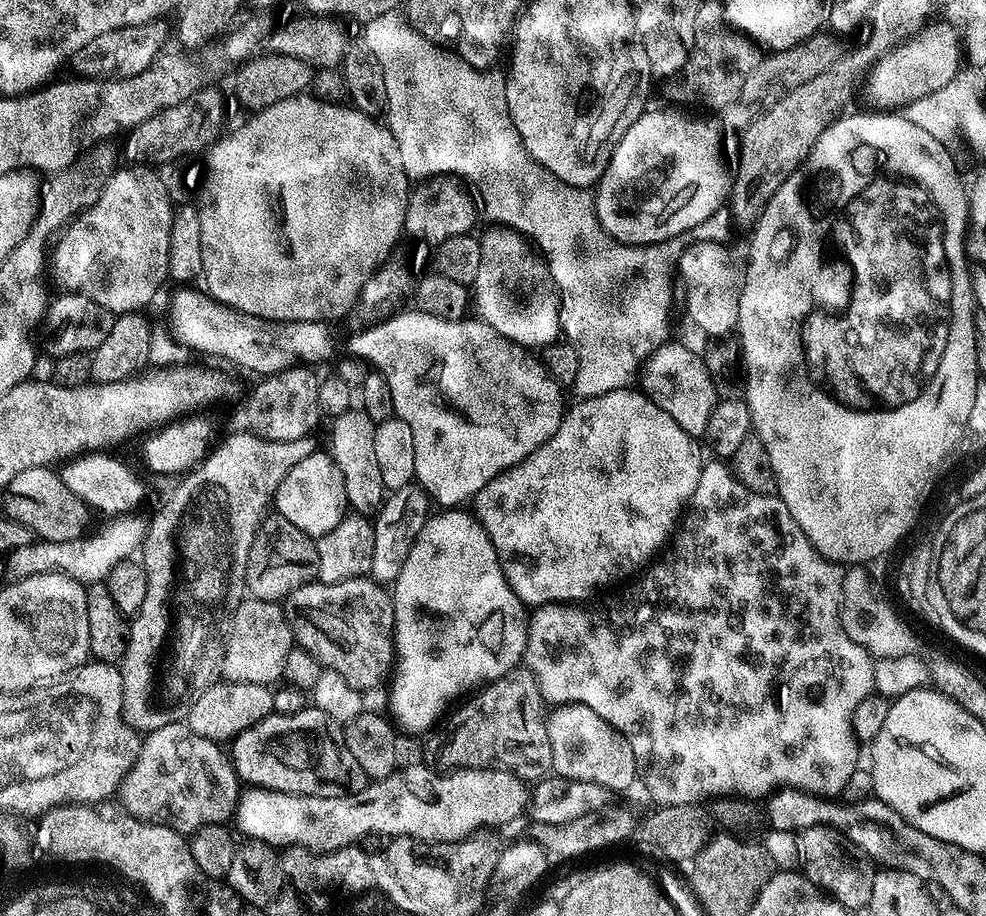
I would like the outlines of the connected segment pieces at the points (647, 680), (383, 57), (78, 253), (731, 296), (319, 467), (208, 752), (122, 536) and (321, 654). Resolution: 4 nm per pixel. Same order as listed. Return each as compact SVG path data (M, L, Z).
M716 458L709 461L700 469L698 486L687 505L686 515L675 529L666 551L639 577L636 597L620 600L609 608L575 604L539 605L528 621L523 663L534 674L549 705L586 706L628 741L636 759L639 783L644 783L645 790L657 800L657 805L700 804L704 799L707 801L718 796L762 798L779 787L792 788L792 772L812 772L812 791L809 794L817 796L816 772L844 772L844 768L812 768L812 764L848 764L848 768L853 768L852 760L861 763L862 752L856 749L858 741L850 721L855 708L866 697L873 695L874 657L858 646L850 634L846 634L840 621L845 569L824 557L806 538L806 534L802 534L798 522L790 518L790 510L786 510L779 495L763 496L748 490L743 482L735 479L727 463Z
M399 11L369 20L363 28L362 42L374 50L374 58L378 58L378 66L382 66L382 78L388 76L388 80L392 80L392 92L396 92L396 96L424 96L424 100L432 100L432 108L424 108L424 112L432 112L432 116L392 116L386 122L398 142L408 177L416 182L437 176L459 178L474 189L483 219L485 216L493 225L511 229L535 245L560 297L563 339L578 350L580 369L574 385L577 397L587 398L629 387L648 356L670 340L668 315L672 312L672 284L668 281L668 268L672 252L664 252L661 244L633 246L607 236L596 217L593 193L562 182L531 156L510 118L506 102L508 81L503 71L481 70L467 64L455 52L424 37Z
M126 166L130 168L116 170L109 177L106 185L101 190L101 196L98 198L92 208L86 208L80 215L76 216L67 228L63 231L62 239L50 254L50 268L51 271L56 271L56 280L61 284L61 289L67 290L69 293L80 293L88 296L98 306L102 306L106 311L113 314L123 314L125 312L139 312L145 311L144 307L155 298L160 292L160 287L163 286L164 280L169 279L168 267L170 266L170 234L172 233L172 214L174 211L174 203L171 194L167 192L165 184L165 177L158 174L151 167L148 166Z
M718 240L698 241L681 254L678 263L680 276L684 279L684 304L688 307L688 316L706 335L712 336L708 338L727 337L738 322L742 272L739 267L736 269L724 246Z
M319 450L310 454L310 458L302 458L298 466L294 466L282 478L274 497L275 511L286 522L294 522L298 530L313 538L324 536L338 522L342 522L349 511L348 500L342 486L342 476L336 463L327 451Z
M187 723L167 724L143 737L140 753L120 783L119 803L139 820L162 822L181 834L233 819L242 791L232 761L219 743L194 734Z
M116 518L105 526L101 532L87 535L79 540L70 542L50 542L37 539L30 546L19 547L18 550L9 552L3 557L4 580L9 584L18 582L22 578L30 578L34 574L46 574L47 572L64 572L70 578L74 578L85 586L99 584L107 581L110 570L118 566L118 562L129 559L132 551L139 549L144 543L146 526L143 521L136 522L134 518Z
M368 576L333 584L303 584L301 588L284 597L282 607L292 631L293 641L309 652L320 663L321 669L329 668L334 670L334 674L342 674L342 678L346 678L350 686L362 693L367 693L368 688L376 688L383 680L385 683L389 679L396 659L396 627L392 593L385 585Z

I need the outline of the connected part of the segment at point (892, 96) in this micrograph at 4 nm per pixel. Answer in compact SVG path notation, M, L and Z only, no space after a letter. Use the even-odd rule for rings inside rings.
M927 23L920 32L885 53L872 65L866 84L872 87L872 96L880 103L877 105L896 106L892 104L898 104L898 106L905 106L916 99L942 90L948 82L961 75L961 32L955 24L943 23Z

